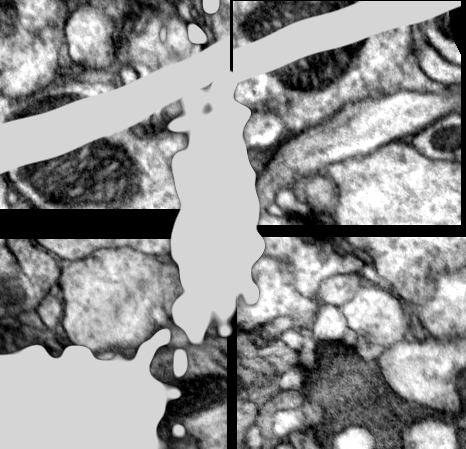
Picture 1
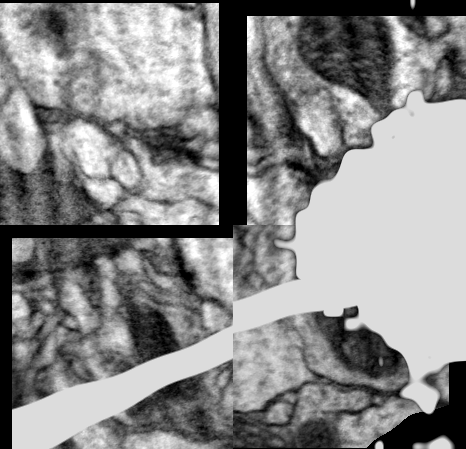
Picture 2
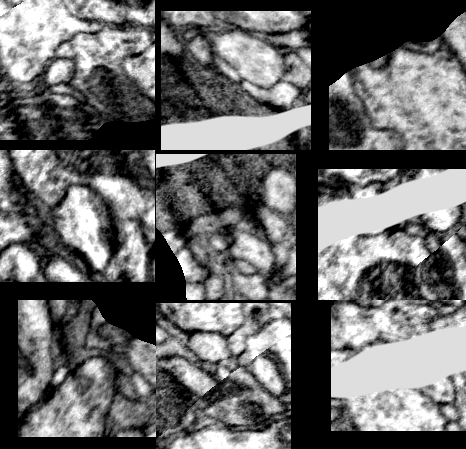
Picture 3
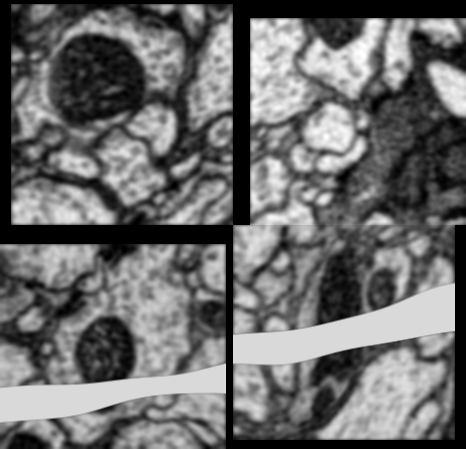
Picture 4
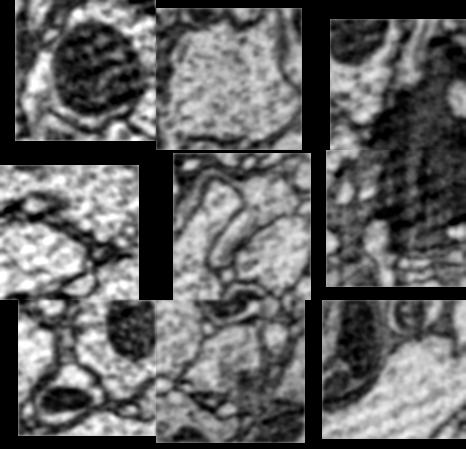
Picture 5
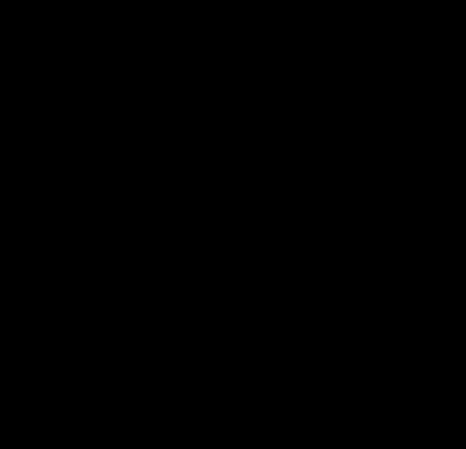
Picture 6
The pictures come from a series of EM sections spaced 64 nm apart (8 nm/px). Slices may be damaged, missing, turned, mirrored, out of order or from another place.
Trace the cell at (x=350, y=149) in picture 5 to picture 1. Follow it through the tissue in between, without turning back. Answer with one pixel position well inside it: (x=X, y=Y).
(x=377, y=315)

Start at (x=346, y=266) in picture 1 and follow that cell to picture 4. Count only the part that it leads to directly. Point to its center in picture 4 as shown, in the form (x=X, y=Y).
(x=263, y=183)

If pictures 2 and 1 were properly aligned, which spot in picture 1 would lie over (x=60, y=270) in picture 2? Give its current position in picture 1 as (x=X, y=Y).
(x=308, y=417)

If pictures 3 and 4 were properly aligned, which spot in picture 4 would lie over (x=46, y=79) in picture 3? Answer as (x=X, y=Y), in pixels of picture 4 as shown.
(x=242, y=430)

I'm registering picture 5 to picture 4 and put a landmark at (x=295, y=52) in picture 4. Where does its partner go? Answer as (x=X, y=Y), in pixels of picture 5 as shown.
(x=281, y=60)

